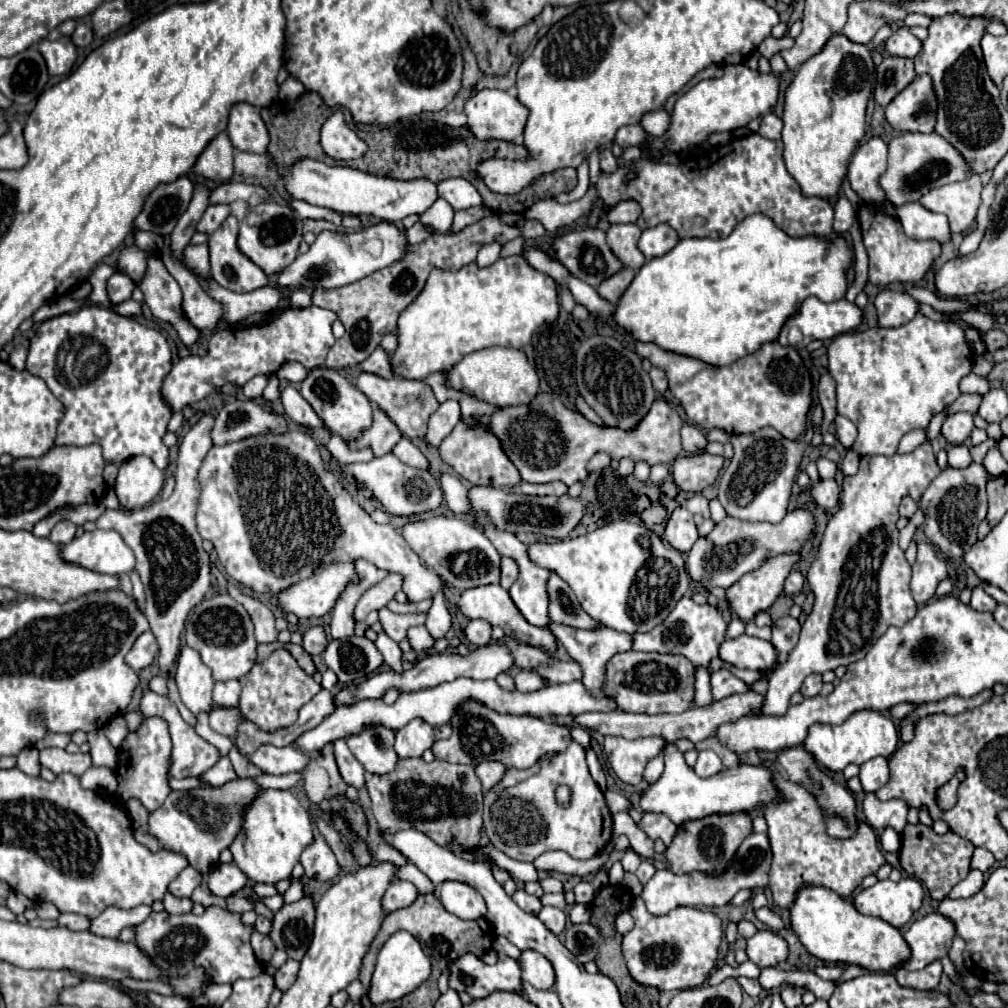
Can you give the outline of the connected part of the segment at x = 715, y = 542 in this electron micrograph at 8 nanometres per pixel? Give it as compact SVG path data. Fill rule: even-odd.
M794 509L786 513L780 523L748 523L734 517L726 517L714 525L712 533L700 537L692 551L686 555L686 569L692 581L702 583L706 589L734 585L742 575L756 571L766 559L780 553L802 551L814 537L814 517L808 509Z

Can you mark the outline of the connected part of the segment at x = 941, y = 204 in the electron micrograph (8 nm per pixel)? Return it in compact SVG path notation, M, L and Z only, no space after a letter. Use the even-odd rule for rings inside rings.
M970 175L964 181L932 189L920 203L934 213L946 215L954 233L968 233L974 229L974 219L982 205L982 187L980 175Z

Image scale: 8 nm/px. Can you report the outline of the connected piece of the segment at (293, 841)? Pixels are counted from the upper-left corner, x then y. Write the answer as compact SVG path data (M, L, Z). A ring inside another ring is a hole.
M262 789L252 803L244 809L244 821L242 827L230 845L230 851L234 855L234 863L248 875L254 883L278 883L280 879L288 879L292 873L292 867L298 863L300 853L306 845L312 843L312 821L306 809L298 803L298 799L290 791L276 791L276 789Z

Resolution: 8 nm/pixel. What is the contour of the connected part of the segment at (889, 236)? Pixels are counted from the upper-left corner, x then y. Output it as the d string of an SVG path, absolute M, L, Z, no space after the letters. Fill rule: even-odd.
M864 203L858 209L858 221L862 227L864 247L870 257L870 271L868 281L876 287L888 287L890 283L918 283L930 271L932 263L940 257L942 249L936 241L914 241L904 235L900 221L886 215L878 205Z

